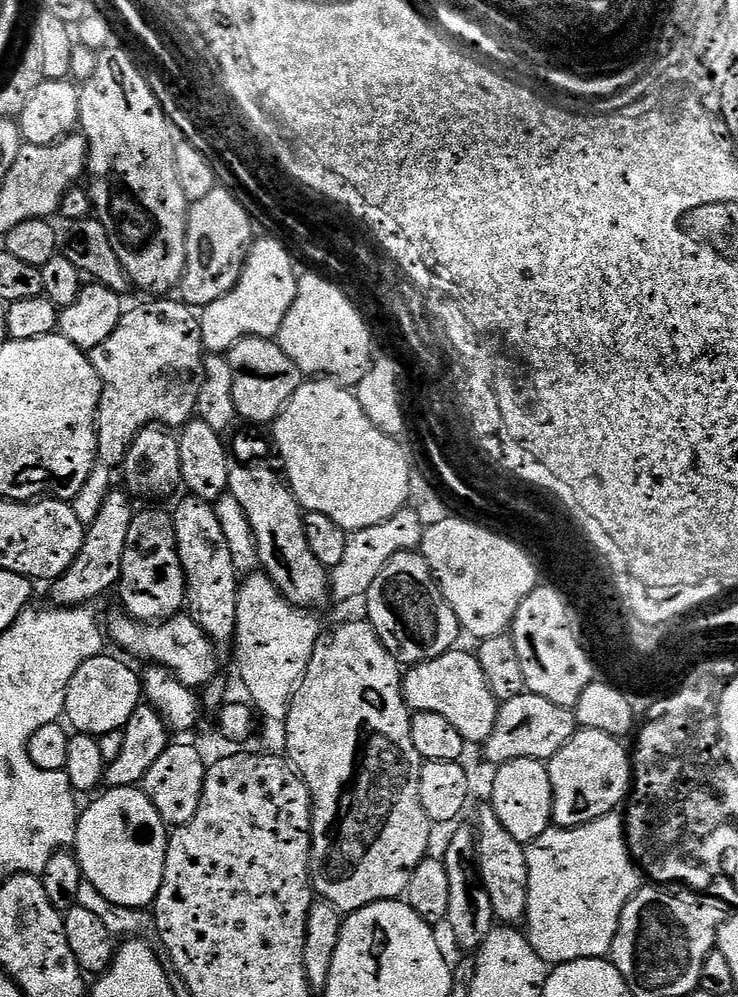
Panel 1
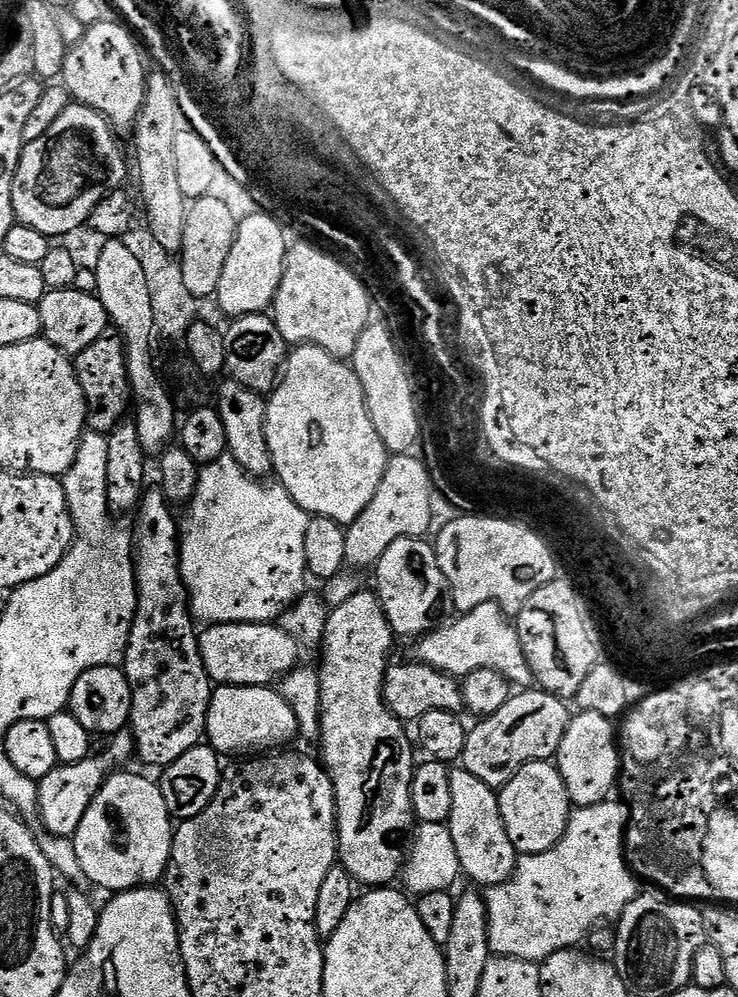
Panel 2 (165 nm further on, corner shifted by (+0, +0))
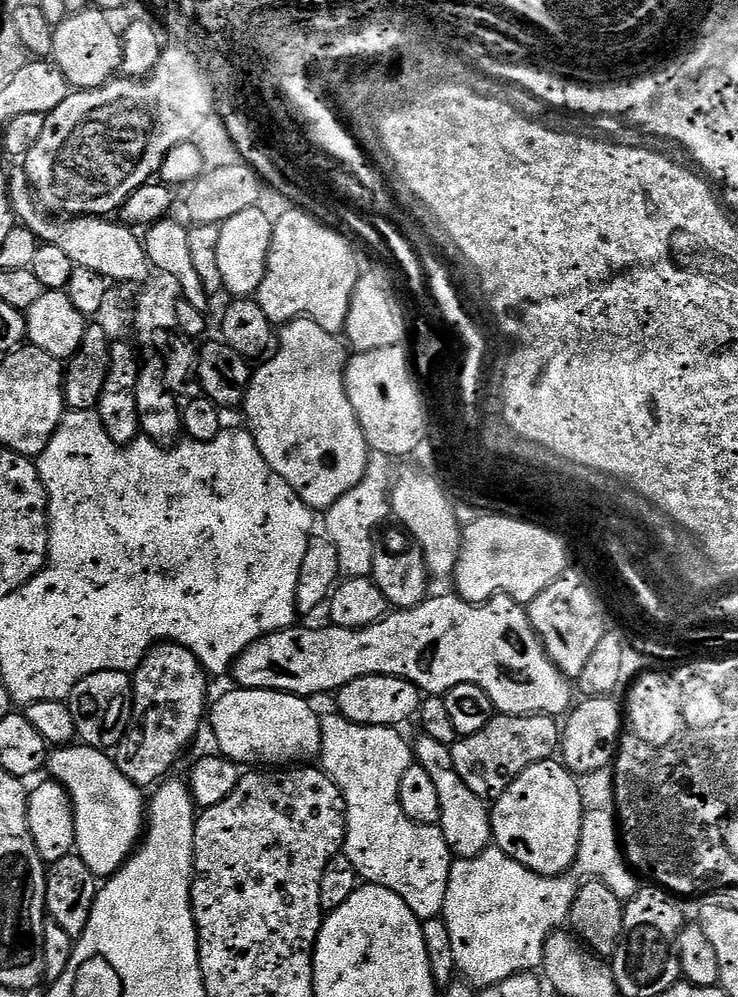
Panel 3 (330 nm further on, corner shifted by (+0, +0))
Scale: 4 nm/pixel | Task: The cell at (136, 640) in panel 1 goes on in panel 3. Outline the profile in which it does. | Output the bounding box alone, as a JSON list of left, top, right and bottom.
[234,595,574,718]

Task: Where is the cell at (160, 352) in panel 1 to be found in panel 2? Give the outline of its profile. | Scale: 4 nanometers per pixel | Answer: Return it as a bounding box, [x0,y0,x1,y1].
[74,334,130,434]

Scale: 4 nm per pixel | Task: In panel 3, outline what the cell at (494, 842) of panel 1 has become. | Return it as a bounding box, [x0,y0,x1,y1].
[414,734,493,858]

